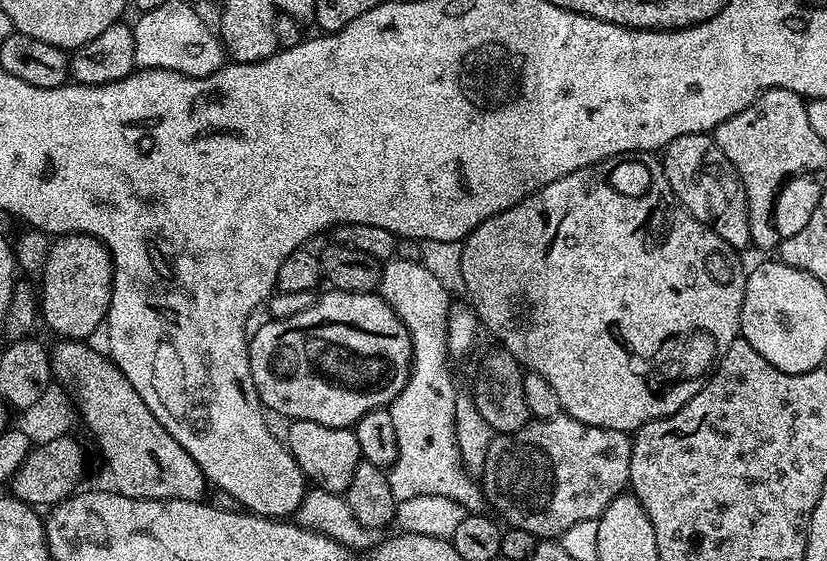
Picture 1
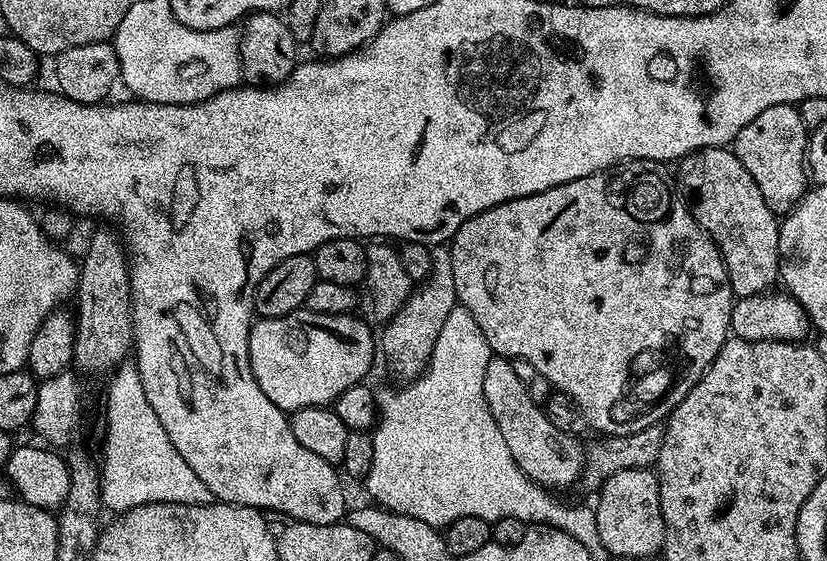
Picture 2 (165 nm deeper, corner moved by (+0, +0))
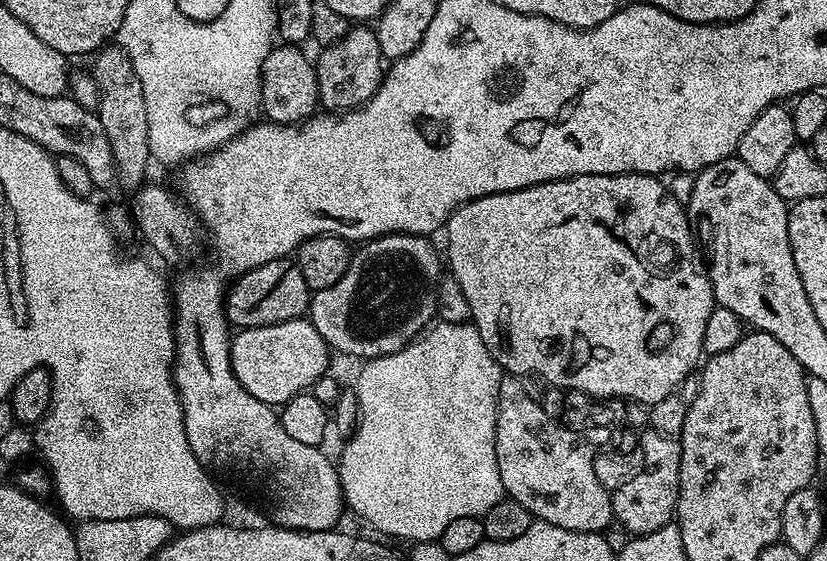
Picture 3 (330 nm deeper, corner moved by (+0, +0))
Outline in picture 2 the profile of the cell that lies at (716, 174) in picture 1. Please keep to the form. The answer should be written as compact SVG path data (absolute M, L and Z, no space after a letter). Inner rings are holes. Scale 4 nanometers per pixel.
M727 147L703 148L691 152L689 156L679 161L680 188L679 195L683 196L688 211L696 219L700 229L713 240L716 249L724 260L724 265L730 278L730 286L737 297L758 296L769 291L772 283L777 283L780 275L780 255L778 254L778 234L780 220L766 206L766 198L762 198L762 190L758 190L754 178L746 171L746 166L736 156L735 151Z

